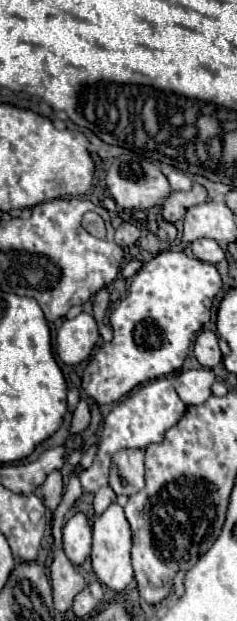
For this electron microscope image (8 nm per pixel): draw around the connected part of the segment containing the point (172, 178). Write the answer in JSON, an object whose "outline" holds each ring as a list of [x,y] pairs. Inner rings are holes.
{"outline":[[[174,169],[168,176],[170,187],[173,191],[188,191],[192,187],[192,179],[185,172]]]}

